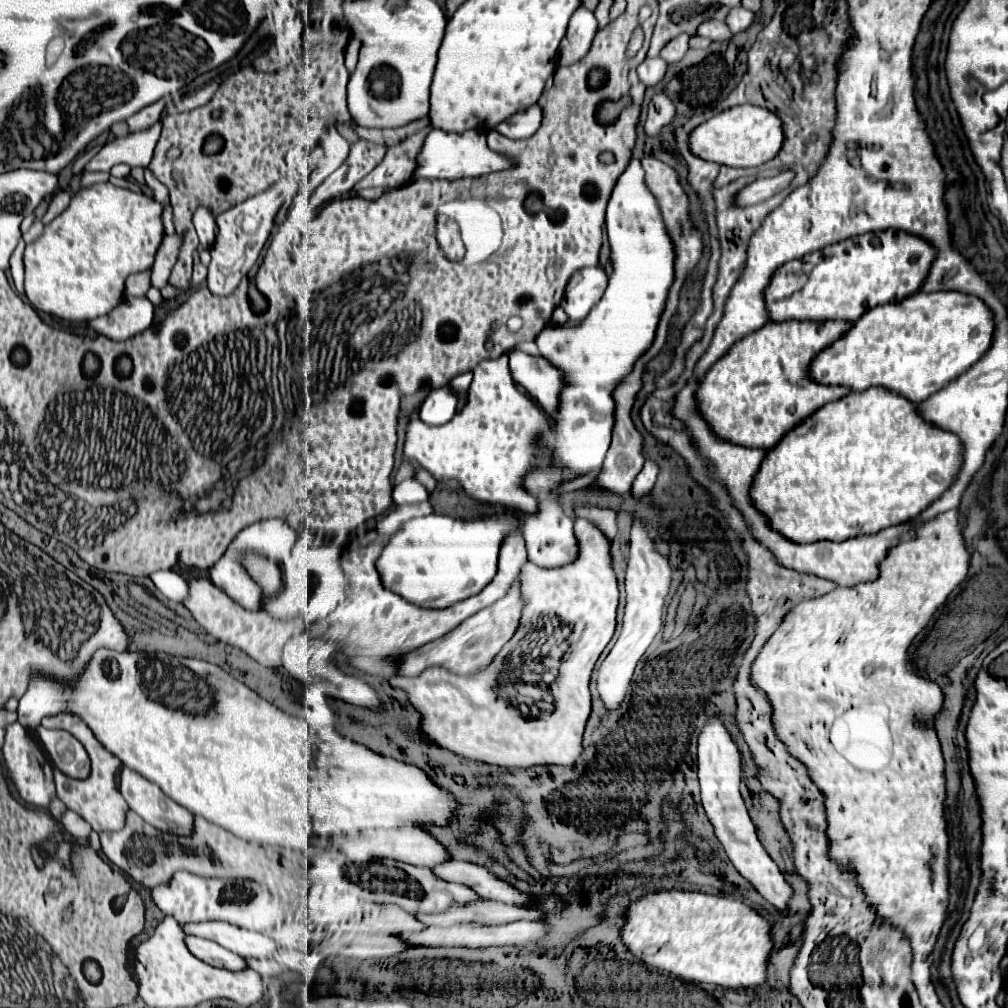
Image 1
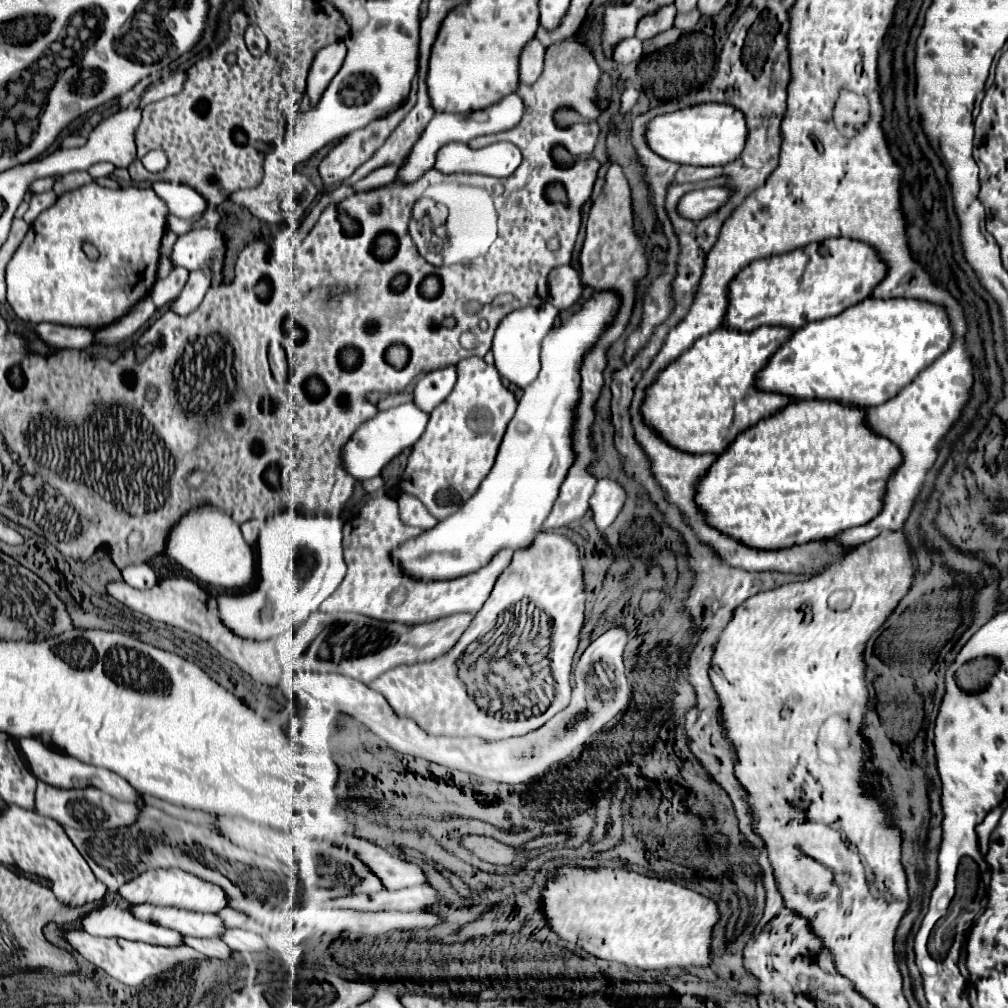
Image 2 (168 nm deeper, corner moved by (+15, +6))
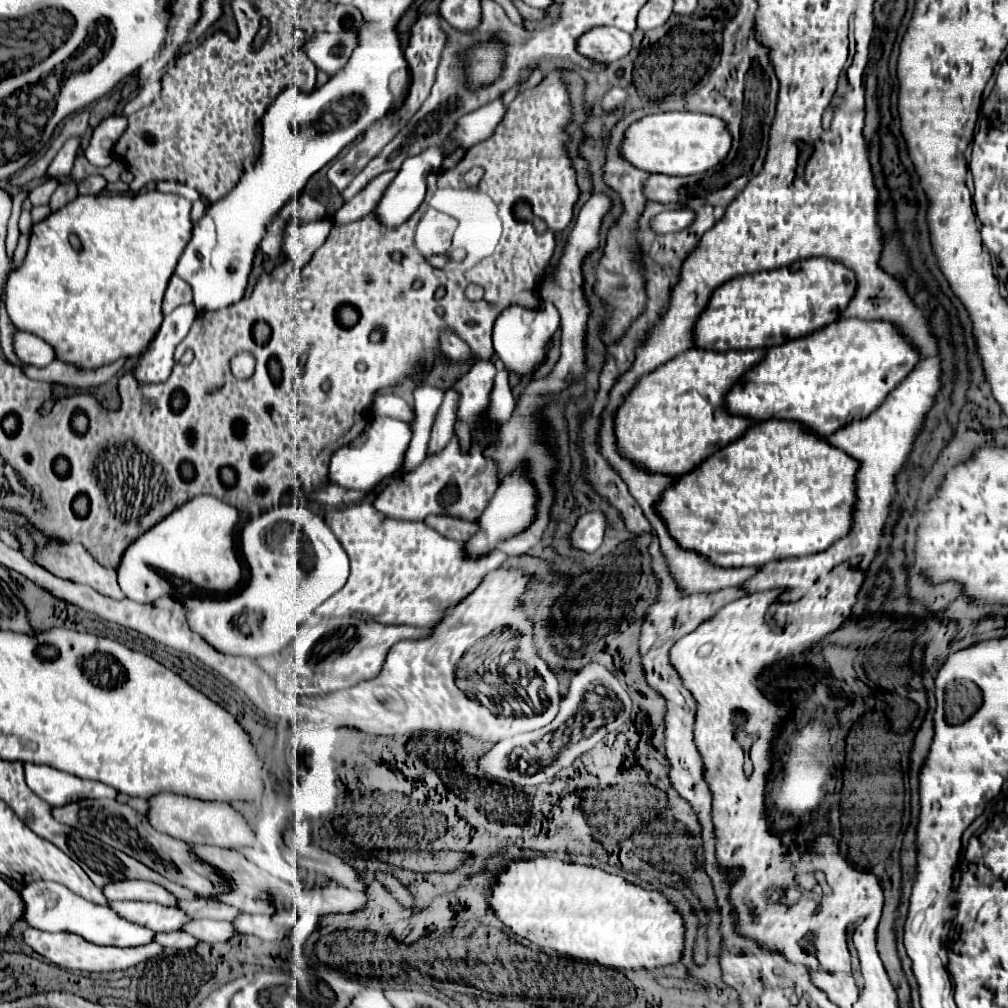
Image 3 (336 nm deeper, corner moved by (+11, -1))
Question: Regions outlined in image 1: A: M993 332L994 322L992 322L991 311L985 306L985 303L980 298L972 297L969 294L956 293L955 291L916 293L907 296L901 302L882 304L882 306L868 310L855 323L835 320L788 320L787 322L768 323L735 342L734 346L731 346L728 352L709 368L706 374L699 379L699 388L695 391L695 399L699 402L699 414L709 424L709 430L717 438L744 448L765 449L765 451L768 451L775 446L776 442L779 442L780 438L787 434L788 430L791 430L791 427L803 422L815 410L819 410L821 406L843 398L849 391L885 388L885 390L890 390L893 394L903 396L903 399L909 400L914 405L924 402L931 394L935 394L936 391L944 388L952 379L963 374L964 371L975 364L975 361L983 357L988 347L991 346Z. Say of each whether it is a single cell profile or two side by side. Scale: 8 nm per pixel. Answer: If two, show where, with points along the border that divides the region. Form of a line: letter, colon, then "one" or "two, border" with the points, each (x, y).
A: two, border (852, 323), (808, 364), (808, 375), (816, 382), (823, 385), (845, 386), (850, 390)

